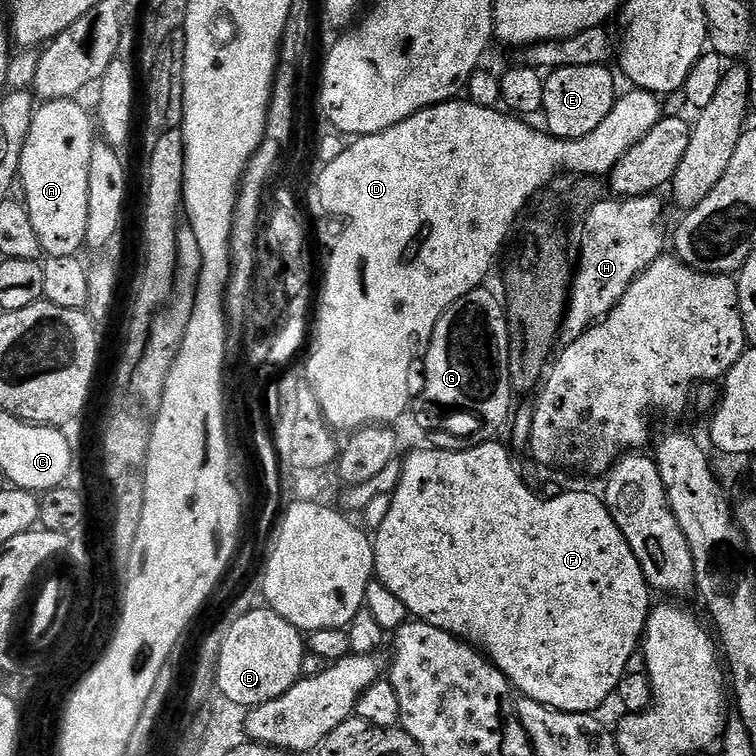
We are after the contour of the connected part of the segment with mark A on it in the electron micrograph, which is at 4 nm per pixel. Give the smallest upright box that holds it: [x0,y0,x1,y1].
[18,98,94,257]

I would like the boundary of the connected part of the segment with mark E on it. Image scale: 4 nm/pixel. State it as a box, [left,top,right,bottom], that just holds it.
[542,64,618,140]

